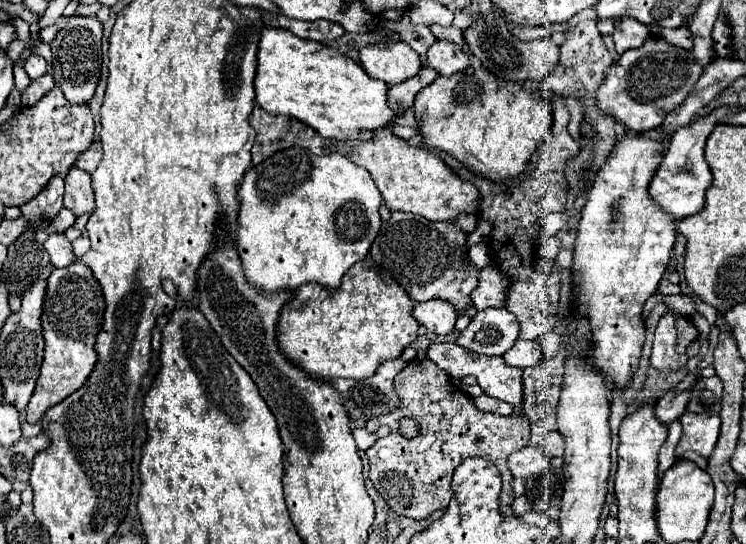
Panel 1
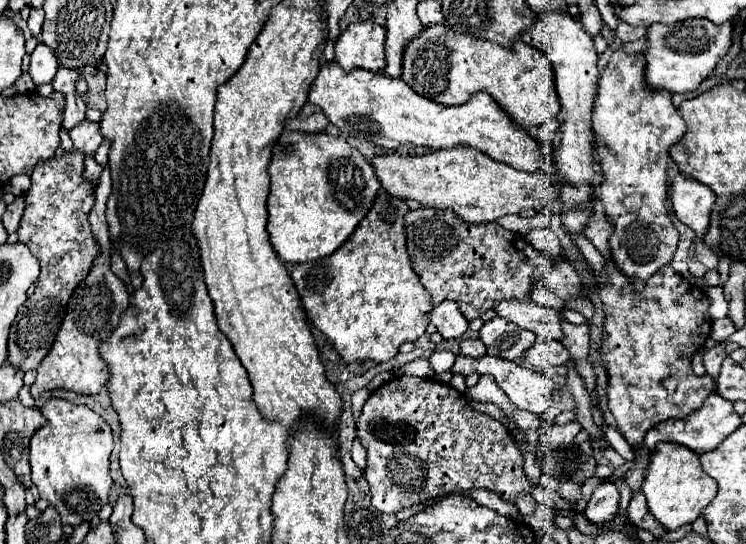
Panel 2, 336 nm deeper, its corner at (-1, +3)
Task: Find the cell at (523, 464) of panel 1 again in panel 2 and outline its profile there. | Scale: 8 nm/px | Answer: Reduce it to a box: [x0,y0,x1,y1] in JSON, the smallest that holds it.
[538,421,579,451]

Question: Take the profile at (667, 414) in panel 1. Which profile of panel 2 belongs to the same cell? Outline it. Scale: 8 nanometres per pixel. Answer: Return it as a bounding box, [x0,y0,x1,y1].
[703,345,725,379]

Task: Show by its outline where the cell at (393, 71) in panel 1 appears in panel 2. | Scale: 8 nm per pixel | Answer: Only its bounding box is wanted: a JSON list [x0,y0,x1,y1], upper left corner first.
[335,21,387,73]

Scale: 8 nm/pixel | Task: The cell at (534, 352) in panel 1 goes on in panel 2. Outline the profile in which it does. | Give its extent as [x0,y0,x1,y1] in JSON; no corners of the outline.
[523,339,571,371]

